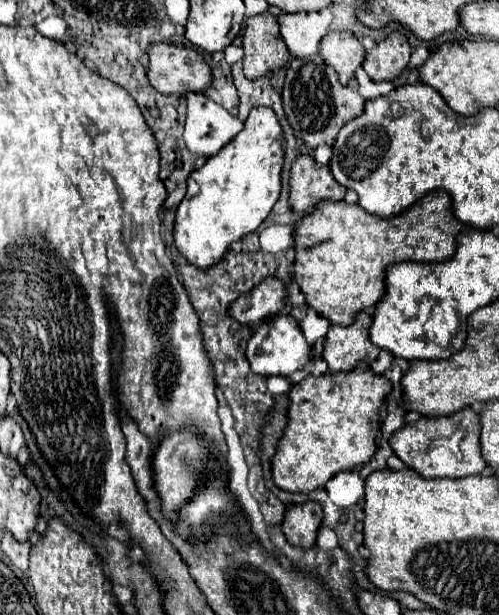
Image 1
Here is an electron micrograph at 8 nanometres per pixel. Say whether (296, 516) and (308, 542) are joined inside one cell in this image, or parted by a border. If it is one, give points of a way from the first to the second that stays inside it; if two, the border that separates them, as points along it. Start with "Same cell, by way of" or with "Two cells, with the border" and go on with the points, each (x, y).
Same cell, by way of (303, 530)

